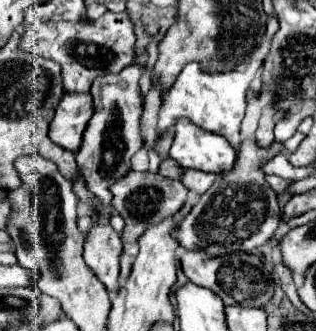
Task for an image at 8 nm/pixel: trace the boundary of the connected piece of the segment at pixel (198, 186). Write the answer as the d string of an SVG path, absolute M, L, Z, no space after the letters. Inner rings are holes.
M188 169L186 171L186 179L182 179L182 183L188 187L189 193L187 203L191 206L196 205L196 197L200 197L216 179L218 175L210 175L204 171L196 171L196 169Z

